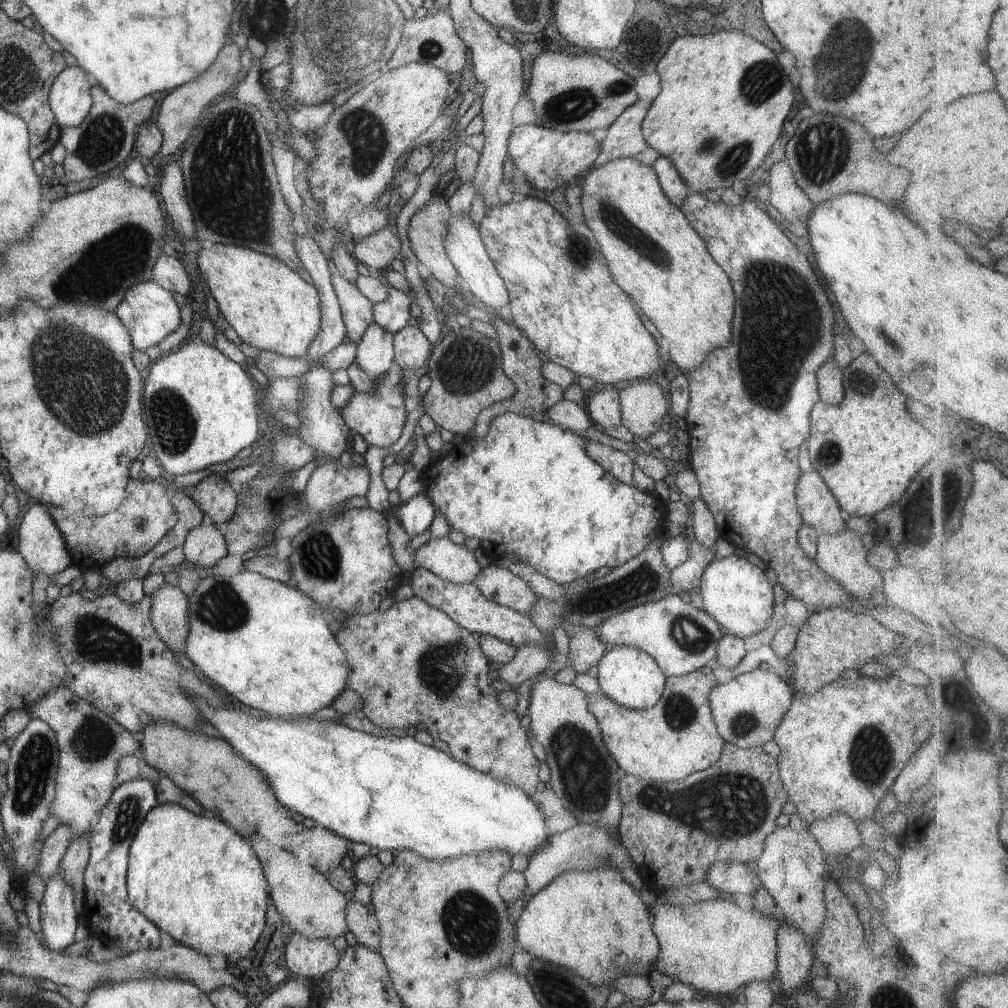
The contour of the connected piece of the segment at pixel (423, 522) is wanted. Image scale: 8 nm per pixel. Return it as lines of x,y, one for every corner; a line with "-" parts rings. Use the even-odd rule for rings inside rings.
421,492
402,502
395,514
412,538
430,527
435,517
435,508
432,501

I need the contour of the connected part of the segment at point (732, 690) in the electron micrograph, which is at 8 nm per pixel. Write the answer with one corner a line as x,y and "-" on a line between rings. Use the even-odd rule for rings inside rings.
760,667
736,675
726,684
716,685
710,691
709,699
720,736
726,743
741,749
761,747
772,741
778,725
791,707
793,693
794,688
774,670
762,670

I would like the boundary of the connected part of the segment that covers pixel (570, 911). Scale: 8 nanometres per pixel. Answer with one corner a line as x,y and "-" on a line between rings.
603,865
593,871
564,871
562,874
555,876
544,888
541,888
524,904
520,919
515,924
514,938
516,940
517,950
524,950
524,952
531,954
533,958
545,960
546,962
564,967
568,971
579,974
592,986
599,987
600,985
606,985
612,988
610,984
616,977
620,977
621,975
647,975
652,964
657,959
660,952
660,945
658,937
655,935
651,919
652,914
640,899
639,891
623,879
620,871
613,867

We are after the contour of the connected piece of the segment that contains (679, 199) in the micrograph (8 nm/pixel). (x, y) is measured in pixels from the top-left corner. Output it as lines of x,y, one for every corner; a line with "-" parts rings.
660,155
652,164
657,172
662,190
676,205
681,206
686,195
690,193
689,186
684,182
674,163
664,155

